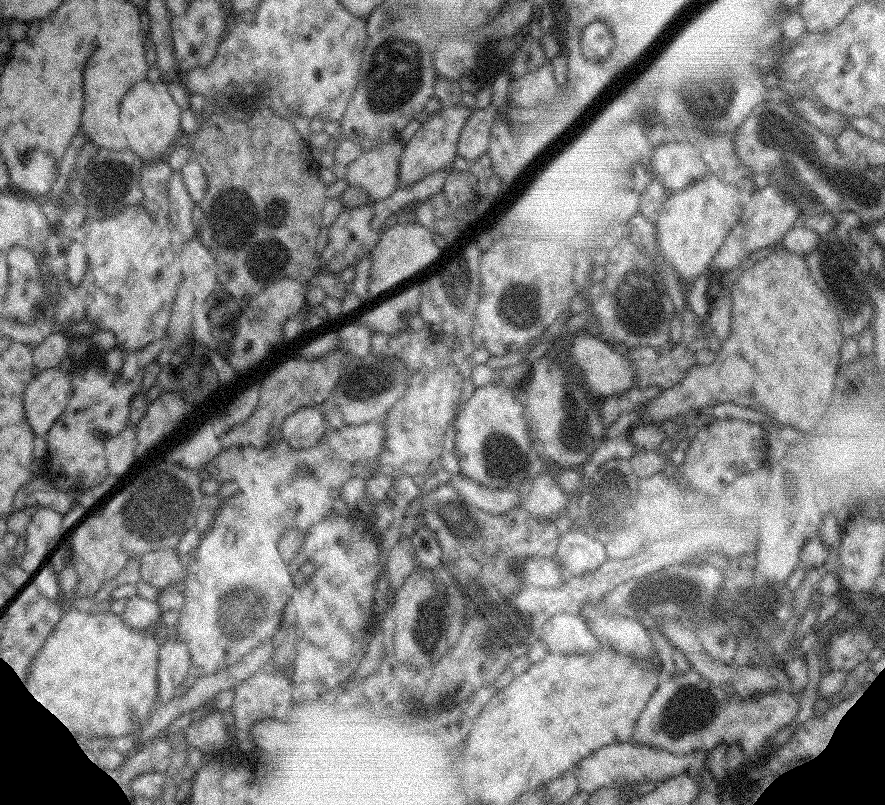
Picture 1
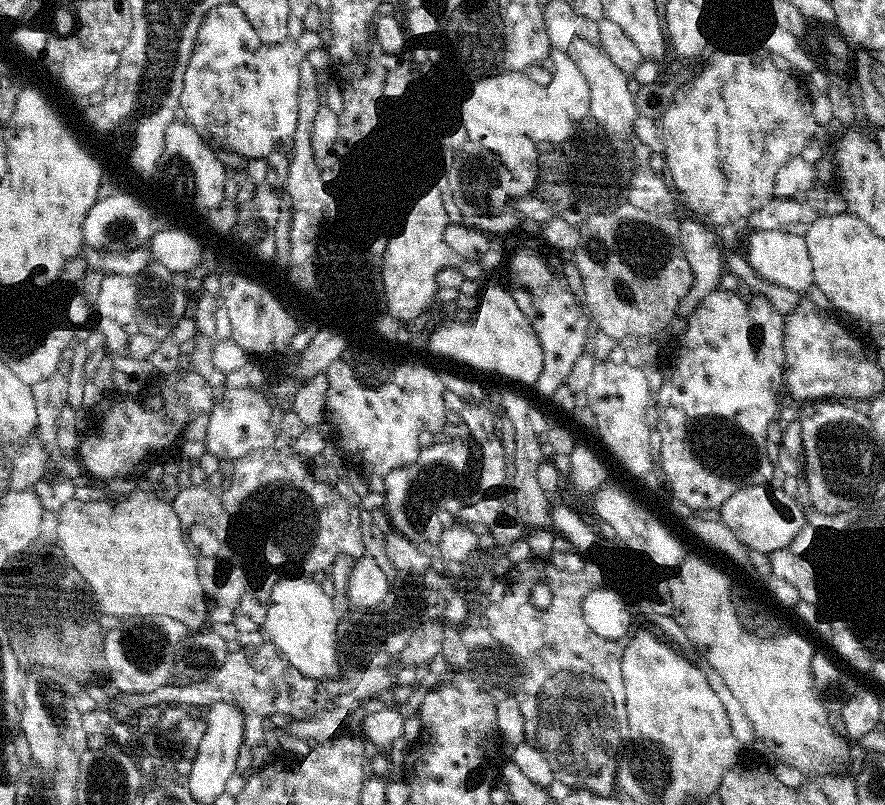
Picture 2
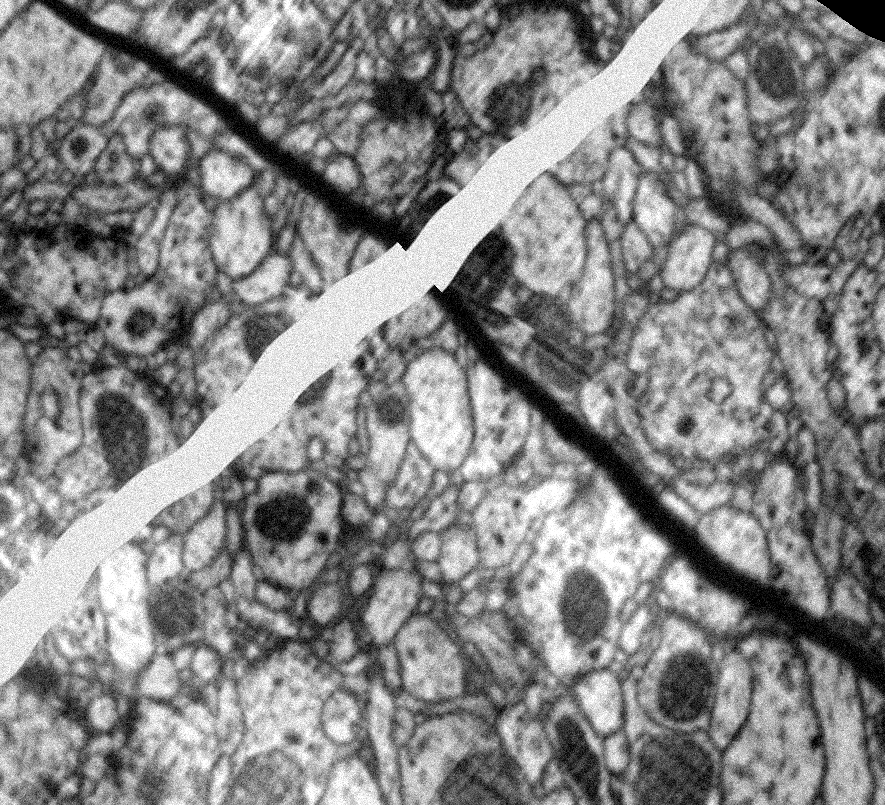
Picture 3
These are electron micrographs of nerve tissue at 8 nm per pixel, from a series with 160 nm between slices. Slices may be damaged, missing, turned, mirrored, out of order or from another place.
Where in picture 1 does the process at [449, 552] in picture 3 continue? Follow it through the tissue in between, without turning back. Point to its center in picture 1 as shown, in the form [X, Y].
[375, 170]

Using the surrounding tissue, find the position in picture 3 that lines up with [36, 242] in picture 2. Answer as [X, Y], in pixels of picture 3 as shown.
[38, 63]

